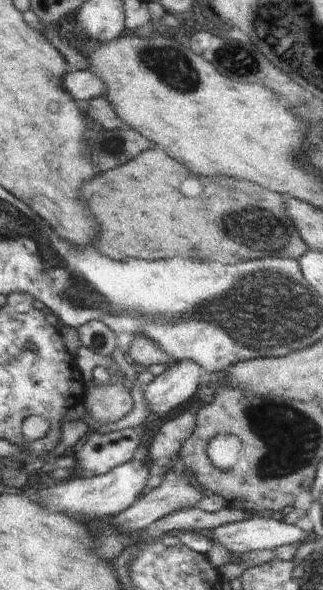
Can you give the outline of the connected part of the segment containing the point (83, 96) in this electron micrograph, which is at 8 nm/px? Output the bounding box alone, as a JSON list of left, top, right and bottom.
[63,70,105,101]

